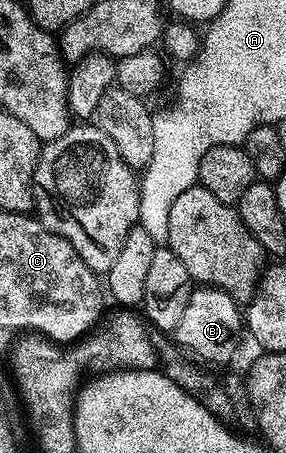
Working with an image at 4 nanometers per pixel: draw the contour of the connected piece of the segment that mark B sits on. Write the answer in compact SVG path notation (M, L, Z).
M199 284L191 288L188 307L184 307L184 315L172 331L172 337L187 354L203 362L230 361L238 349L238 340L244 337L243 306L228 291L215 285Z

